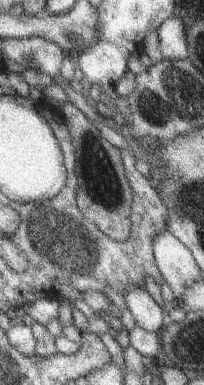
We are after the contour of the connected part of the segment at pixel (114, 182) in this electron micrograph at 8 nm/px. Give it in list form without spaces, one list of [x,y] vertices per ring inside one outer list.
[[[72,102],[58,104],[61,118],[68,130],[73,145],[77,177],[74,202],[80,216],[98,228],[107,238],[122,241],[130,234],[130,206],[132,196],[124,175],[119,150],[111,146],[90,121]]]

